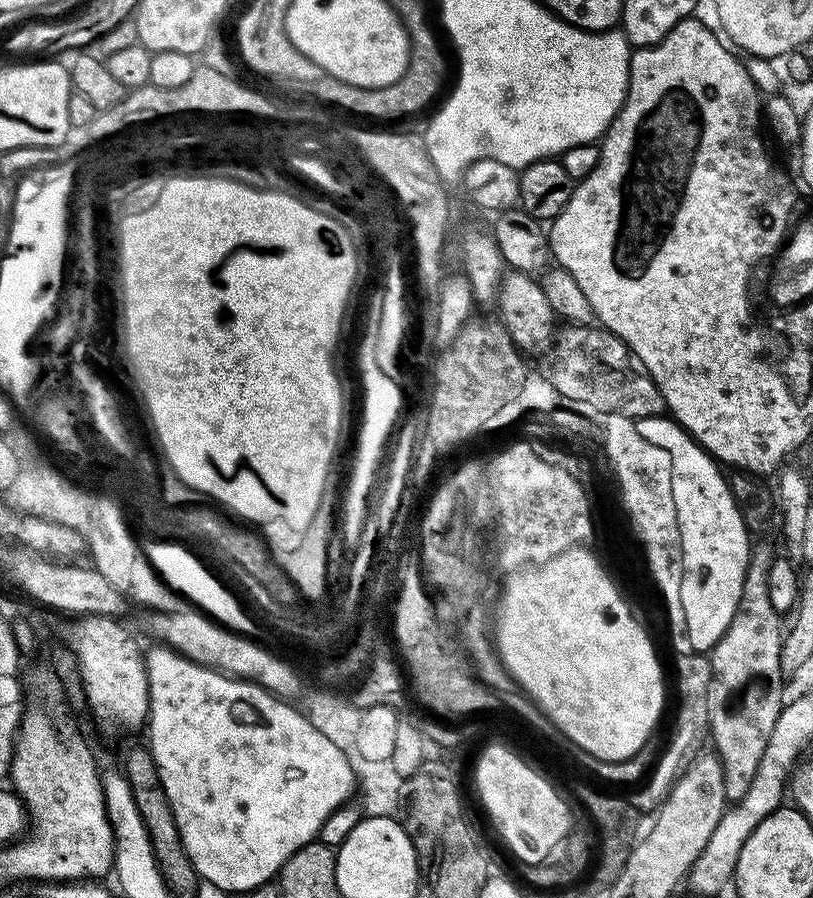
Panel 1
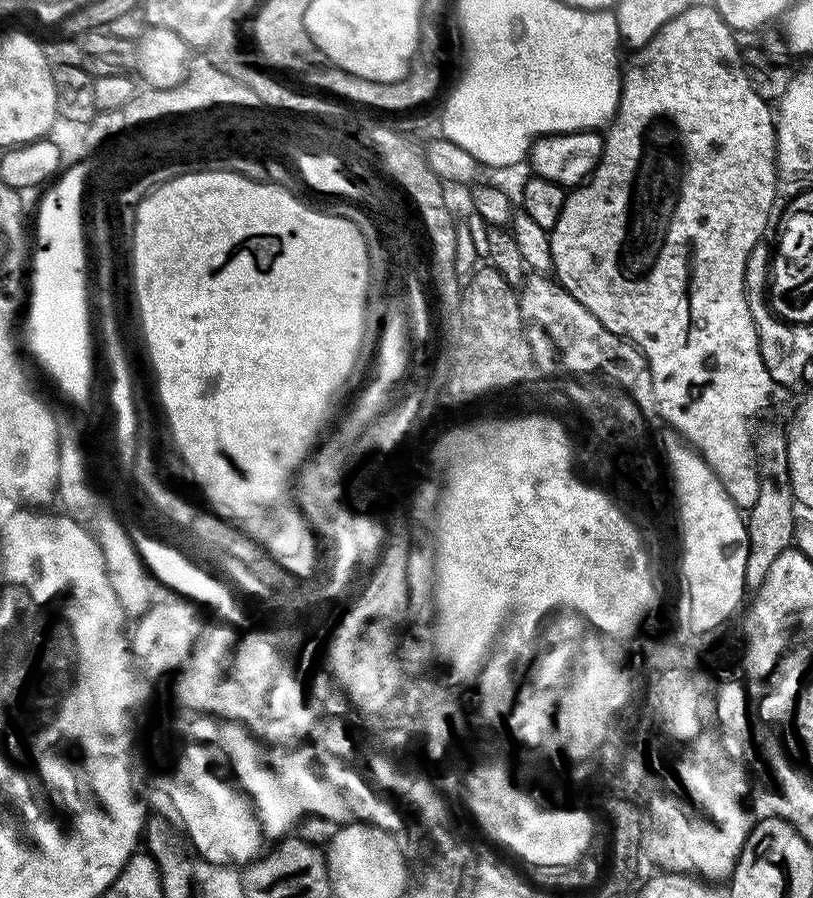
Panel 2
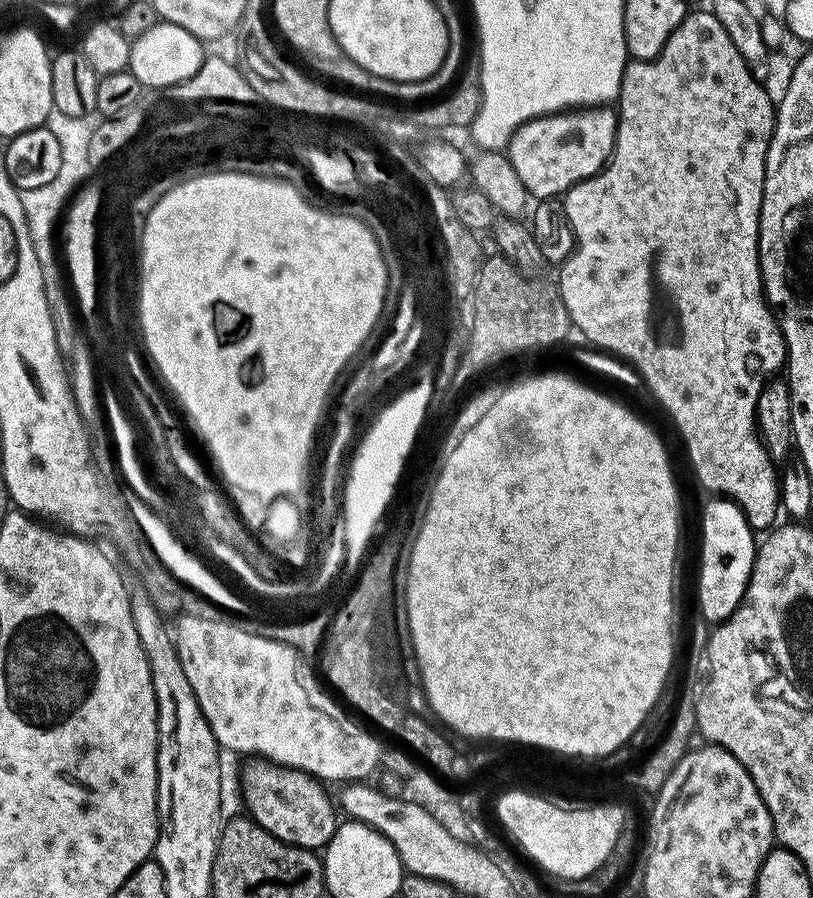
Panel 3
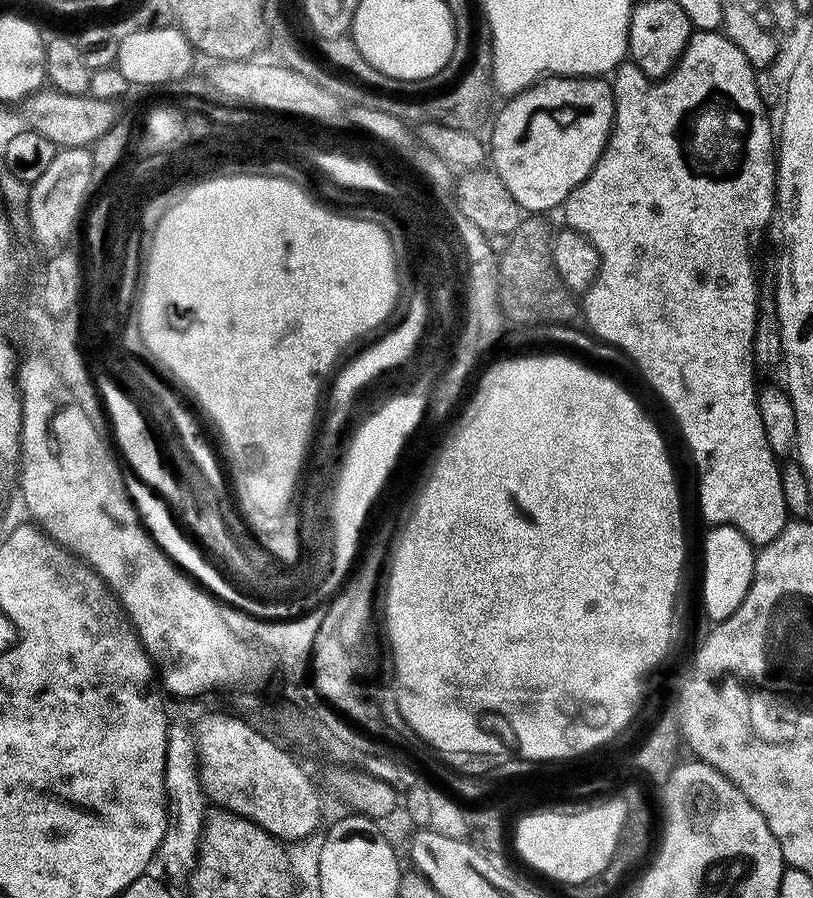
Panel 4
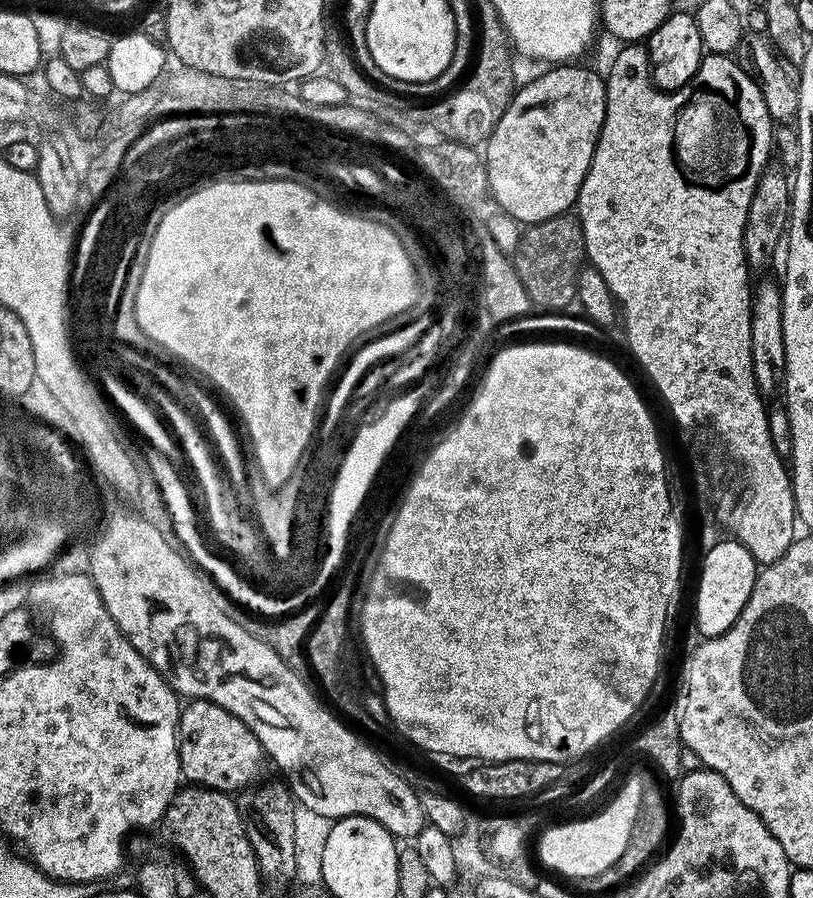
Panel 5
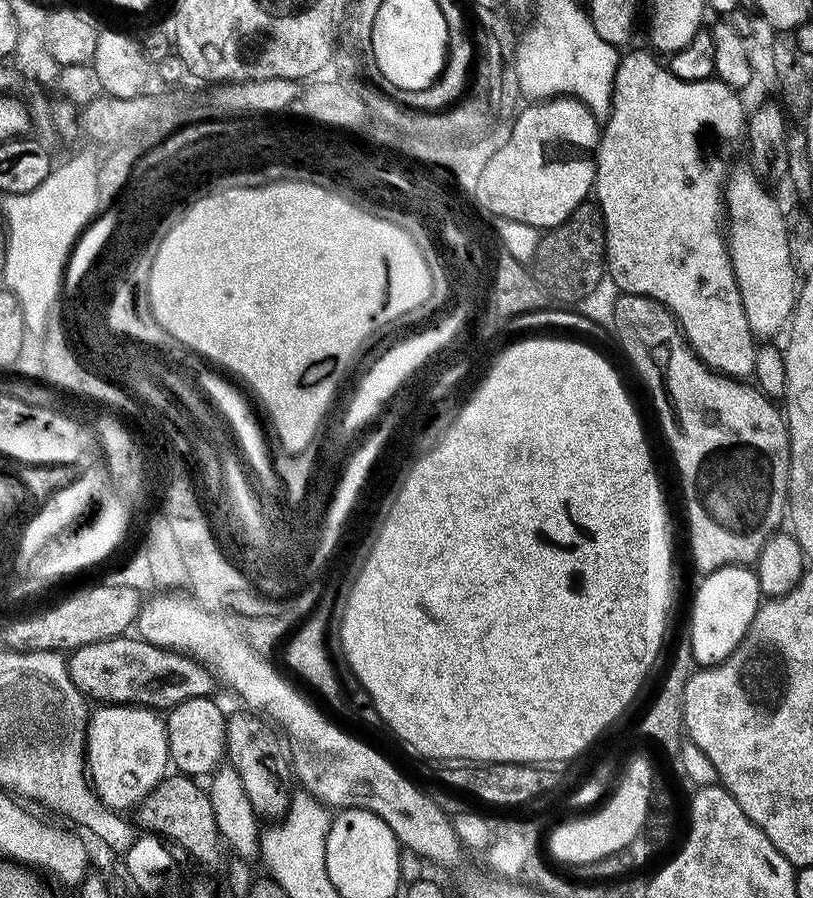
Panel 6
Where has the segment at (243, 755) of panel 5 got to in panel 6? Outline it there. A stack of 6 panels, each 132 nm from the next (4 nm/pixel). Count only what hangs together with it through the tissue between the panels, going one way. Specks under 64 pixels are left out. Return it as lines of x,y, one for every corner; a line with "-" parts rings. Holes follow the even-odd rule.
203,696
175,704
167,713
164,729
168,731
168,759
175,771
188,777
201,778
221,767
225,759
226,716
220,713
215,699

